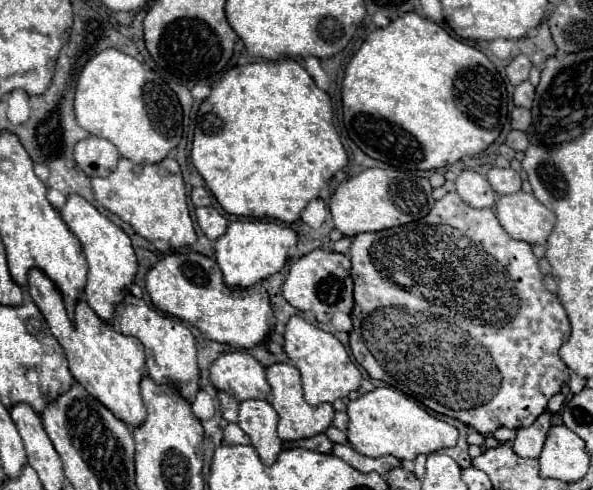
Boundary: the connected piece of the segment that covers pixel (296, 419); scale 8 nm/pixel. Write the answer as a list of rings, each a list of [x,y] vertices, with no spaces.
[[[271,364],[267,368],[267,382],[271,386],[271,406],[279,414],[279,426],[277,434],[281,440],[301,440],[311,438],[315,434],[325,432],[333,422],[333,406],[309,406],[303,400],[303,388],[301,388],[301,376],[299,370],[293,364]]]

